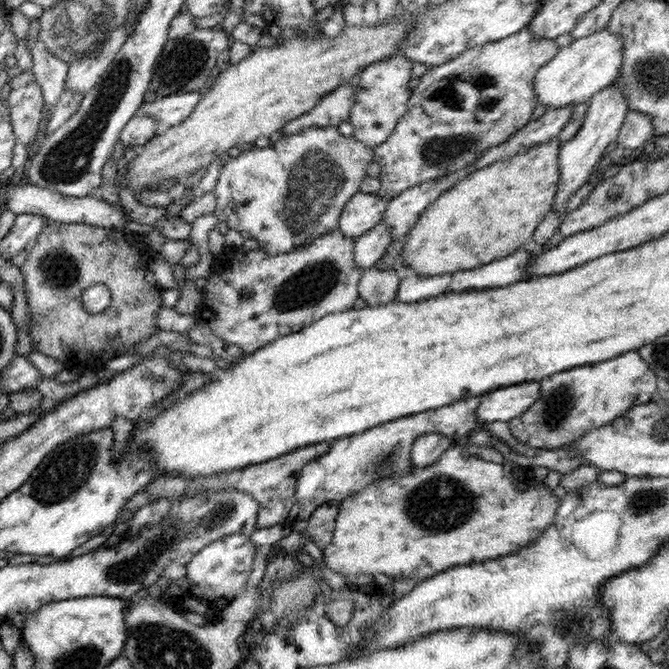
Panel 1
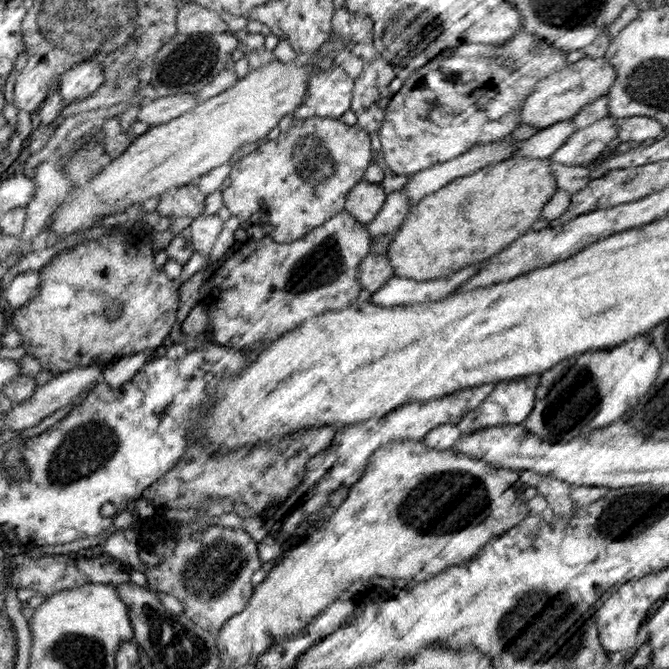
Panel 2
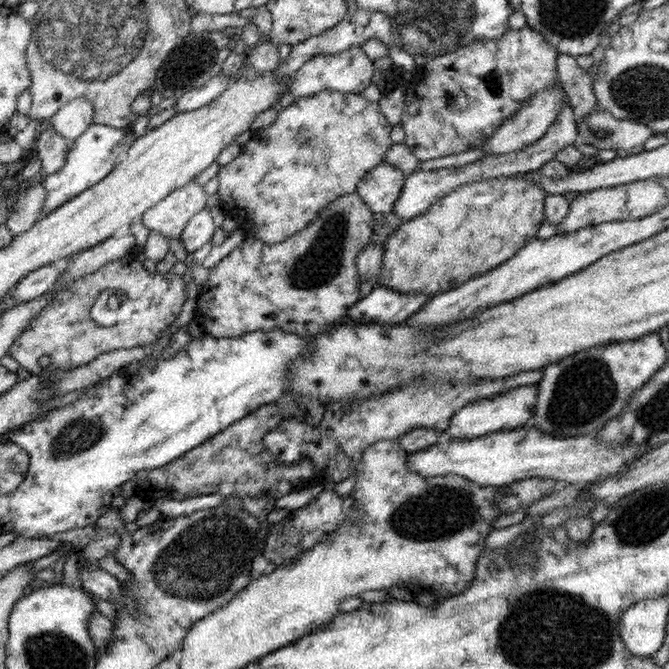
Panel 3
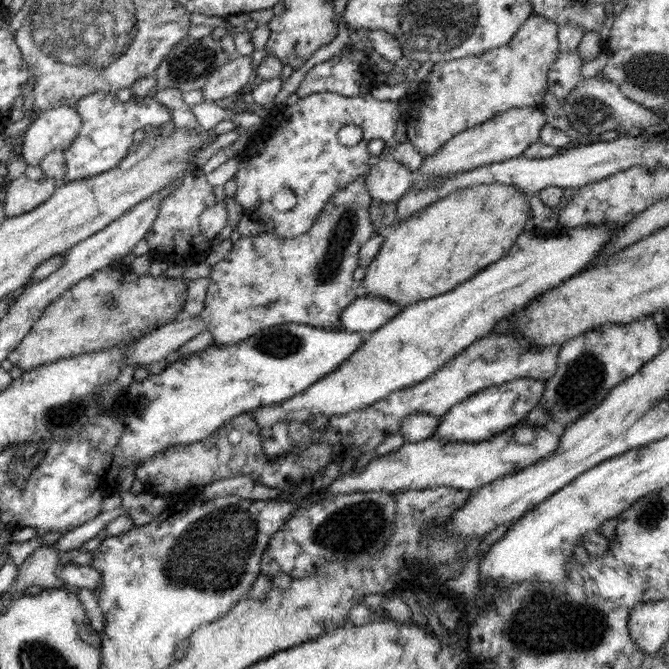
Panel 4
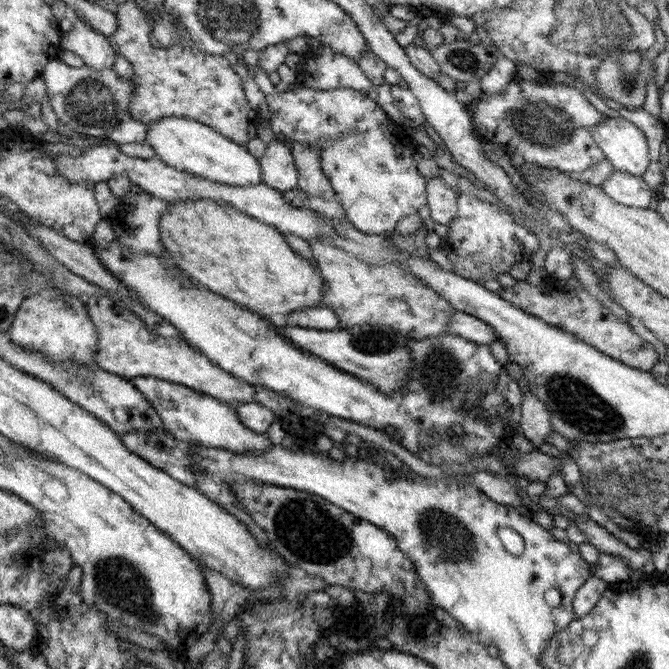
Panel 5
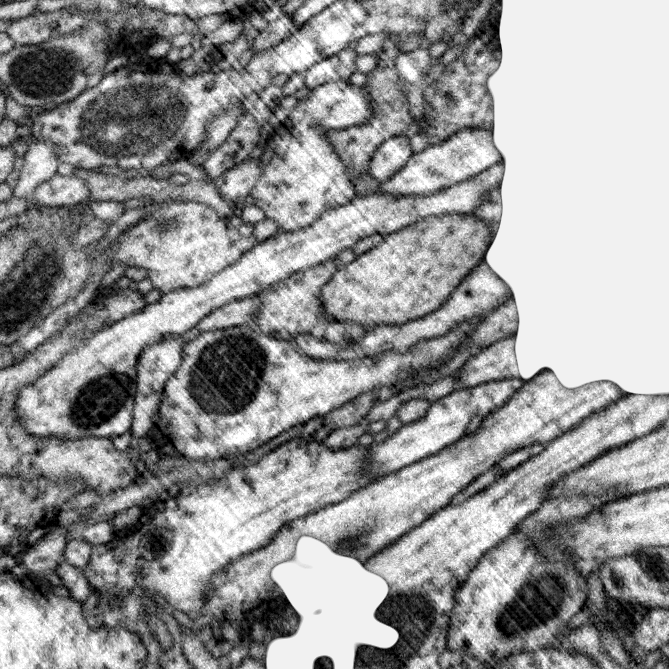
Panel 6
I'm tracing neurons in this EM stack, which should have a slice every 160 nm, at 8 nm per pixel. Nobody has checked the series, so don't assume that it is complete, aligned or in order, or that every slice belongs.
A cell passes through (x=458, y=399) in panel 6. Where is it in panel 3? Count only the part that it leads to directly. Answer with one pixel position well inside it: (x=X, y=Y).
(x=508, y=411)

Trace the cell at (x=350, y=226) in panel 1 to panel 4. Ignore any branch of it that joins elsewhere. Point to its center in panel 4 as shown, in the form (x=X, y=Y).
(x=389, y=181)

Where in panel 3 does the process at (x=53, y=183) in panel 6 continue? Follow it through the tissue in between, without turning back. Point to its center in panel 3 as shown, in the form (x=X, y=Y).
(x=29, y=210)

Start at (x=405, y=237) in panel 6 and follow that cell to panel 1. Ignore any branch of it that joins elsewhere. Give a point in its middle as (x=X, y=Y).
(x=485, y=217)

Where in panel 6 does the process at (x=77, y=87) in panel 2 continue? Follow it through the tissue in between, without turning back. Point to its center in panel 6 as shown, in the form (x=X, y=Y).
(x=41, y=164)

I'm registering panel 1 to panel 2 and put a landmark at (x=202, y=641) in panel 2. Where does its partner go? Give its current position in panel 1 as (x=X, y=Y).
(x=201, y=645)

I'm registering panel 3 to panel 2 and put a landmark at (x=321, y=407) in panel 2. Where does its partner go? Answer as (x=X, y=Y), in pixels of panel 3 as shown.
(x=322, y=409)

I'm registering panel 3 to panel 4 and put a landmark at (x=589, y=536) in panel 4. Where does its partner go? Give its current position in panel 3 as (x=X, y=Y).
(x=590, y=540)

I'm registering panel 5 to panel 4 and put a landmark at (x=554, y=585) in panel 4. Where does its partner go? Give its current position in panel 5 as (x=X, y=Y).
(x=114, y=585)

